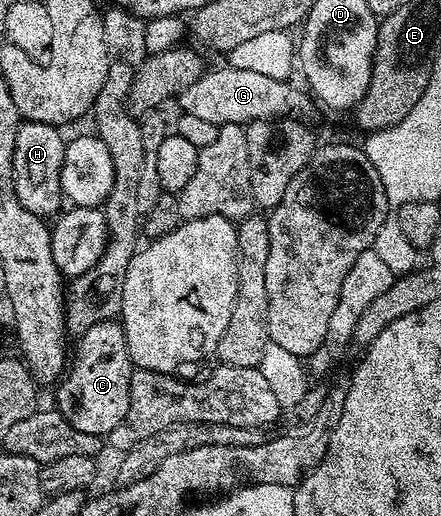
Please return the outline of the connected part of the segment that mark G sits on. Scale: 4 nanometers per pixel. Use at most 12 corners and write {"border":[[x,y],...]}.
{"border":[[227,64],[178,96],[217,124],[308,116],[313,99],[288,80]]}

